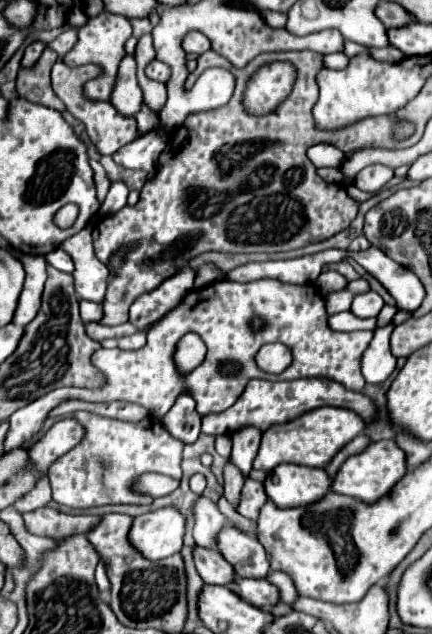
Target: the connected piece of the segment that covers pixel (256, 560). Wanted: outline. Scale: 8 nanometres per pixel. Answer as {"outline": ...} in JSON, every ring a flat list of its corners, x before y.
{"outline":[[224,526,218,534,218,552,232,564,240,578,266,578,270,560,264,546,250,534]]}

